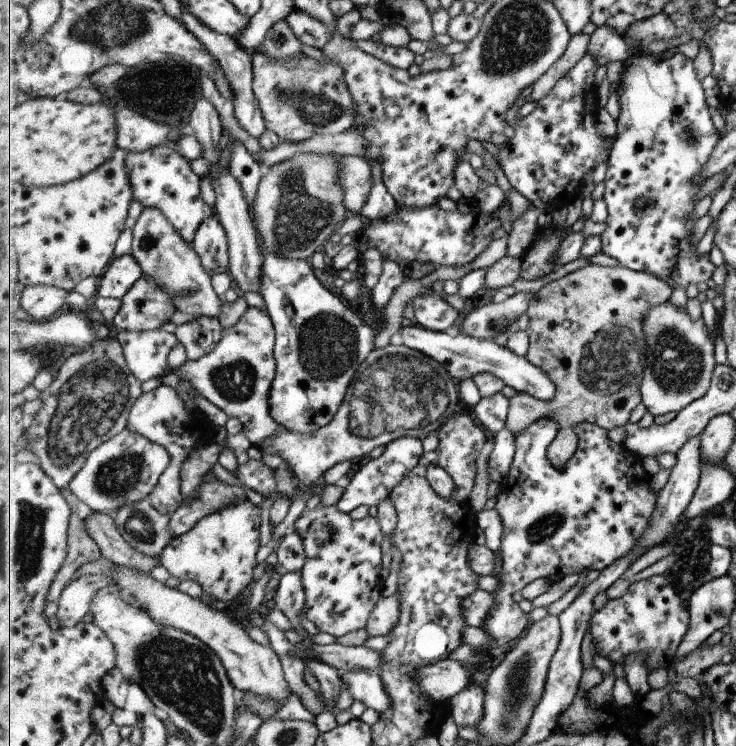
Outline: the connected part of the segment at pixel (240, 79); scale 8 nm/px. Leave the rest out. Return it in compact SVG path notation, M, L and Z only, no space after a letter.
M183 4L182 10L183 22L186 24L186 27L216 56L221 68L223 68L223 72L225 72L225 76L227 76L227 80L229 80L229 84L233 88L232 104L234 105L235 117L240 126L251 136L257 139L261 138L268 128L261 105L254 93L254 64L252 62L252 55L239 46L239 42L235 40L235 37L217 34L209 26L205 26L197 16L193 16L189 12L189 8L185 4Z

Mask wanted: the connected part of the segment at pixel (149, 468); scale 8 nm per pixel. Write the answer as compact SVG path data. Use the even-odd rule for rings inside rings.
M127 427L89 454L83 468L70 482L69 488L78 500L95 513L117 511L125 504L135 504L139 500L148 499L170 462L170 452L164 446Z

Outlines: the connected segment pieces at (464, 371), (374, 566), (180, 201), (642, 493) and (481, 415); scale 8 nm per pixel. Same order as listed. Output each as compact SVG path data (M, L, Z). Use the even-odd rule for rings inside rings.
M407 322L403 324L399 333L403 345L423 352L433 360L439 360L439 364L443 364L443 368L447 368L457 382L473 378L481 372L491 372L499 376L501 380L505 380L507 386L511 386L516 391L526 392L533 398L549 401L555 395L556 387L547 372L543 372L539 366L529 362L526 356L517 356L515 352L511 352L509 348L497 344L494 340L467 336L463 333L451 336L449 332L435 332L417 323L414 325Z
M319 505L303 512L294 529L301 534L307 562L301 571L307 596L305 614L321 632L334 637L361 630L381 600L383 529L377 516L355 519L337 505Z
M161 145L143 152L128 152L125 164L128 164L135 200L146 208L159 208L179 232L179 236L193 244L199 227L215 214L215 208L203 200L202 177L193 172L189 161L174 148Z
M543 418L531 424L525 432L516 436L516 455L512 466L512 476L501 487L496 498L494 509L503 520L504 535L501 543L502 570L497 590L492 592L497 598L495 608L491 610L489 618L485 620L483 628L495 640L493 648L505 644L510 645L524 635L531 625L530 616L520 603L513 600L513 593L523 590L537 578L551 578L551 576L574 575L591 570L605 570L623 556L627 556L637 540L647 532L651 524L653 512L657 508L659 492L651 490L651 475L644 467L644 459L639 458L635 452L627 450L625 443L613 442L609 438L608 430L598 424L582 422L575 426L579 439L579 448L575 456L563 466L555 468L549 460L549 446L557 436L559 424L551 418Z
M497 393L492 397L482 397L481 402L473 408L473 413L477 422L494 436L507 427L510 406L510 398Z

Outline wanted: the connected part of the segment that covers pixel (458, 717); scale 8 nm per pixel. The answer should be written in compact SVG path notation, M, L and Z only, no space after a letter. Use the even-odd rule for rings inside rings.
M472 681L469 688L452 697L451 714L459 728L468 726L475 729L477 724L481 724L485 714L485 689L478 682Z

